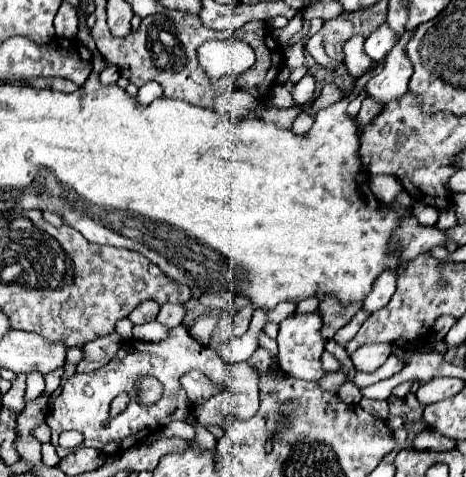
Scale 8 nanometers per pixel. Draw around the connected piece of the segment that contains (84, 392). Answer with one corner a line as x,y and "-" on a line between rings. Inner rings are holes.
179,325
169,331
169,337
159,343
151,341
125,341
117,355
101,369
95,369
91,373
75,373
71,379
65,381
63,391
53,401
53,411
47,415
47,425
51,427
51,443
55,445
59,457
65,457
67,451
61,451
57,439
61,431
75,429
83,433
83,445
95,447
103,453
117,453
125,451
137,441
143,441
149,431
155,427
165,427
169,421
187,419
191,411
189,397
185,395
179,377
185,373
185,369
199,369
205,371
205,375
219,387
219,391
225,391
229,383
229,365
209,347
197,343
189,331
-
143,377
155,377
163,385
163,395
153,405
141,405
139,399
133,393
131,403
127,409
115,417
109,413
111,401
123,393
129,391
129,387
137,387

